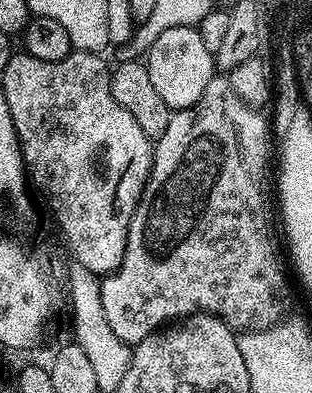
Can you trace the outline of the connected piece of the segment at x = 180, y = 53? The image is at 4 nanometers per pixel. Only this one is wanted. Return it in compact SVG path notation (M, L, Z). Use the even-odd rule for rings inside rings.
M175 27L166 29L146 49L146 66L150 73L150 81L158 97L166 101L172 111L181 111L198 101L202 93L206 93L206 85L214 78L217 70L214 53L206 49L199 30L196 27Z

